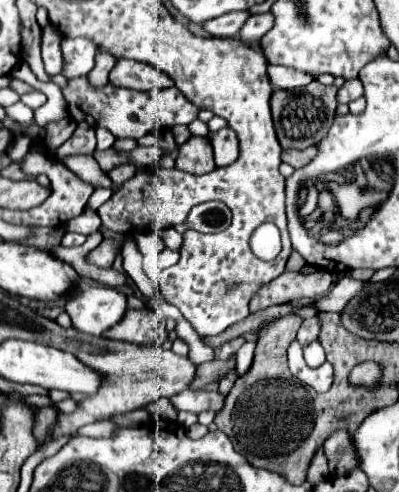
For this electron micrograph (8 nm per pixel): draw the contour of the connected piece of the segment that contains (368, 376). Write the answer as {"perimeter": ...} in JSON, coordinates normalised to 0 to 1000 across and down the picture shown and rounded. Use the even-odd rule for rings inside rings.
{"perimeter":[[[915,734],[890,742],[890,750],[880,754],[880,783],[910,787],[920,795],[940,795],[955,783],[955,766],[960,766],[960,750],[950,750],[950,738]]]}

